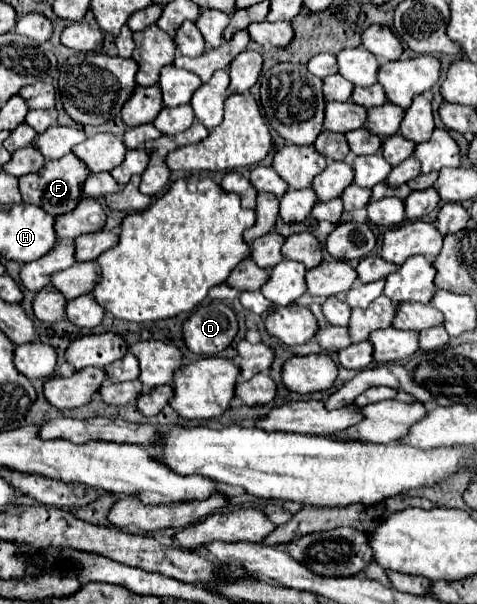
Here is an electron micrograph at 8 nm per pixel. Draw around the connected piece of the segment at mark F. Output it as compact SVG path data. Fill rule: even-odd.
M67 153L59 159L47 161L39 171L35 171L27 177L21 177L19 191L21 191L21 197L25 203L33 203L33 205L45 209L49 215L61 215L65 211L73 211L75 205L81 201L83 179L87 179L87 175L89 175L87 165L73 153Z

